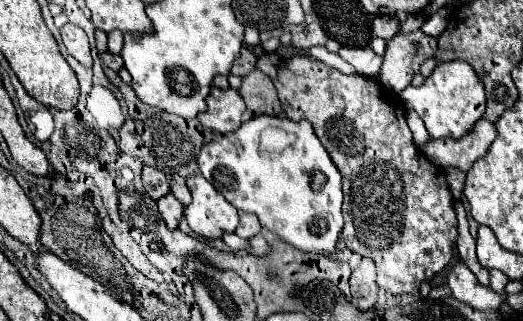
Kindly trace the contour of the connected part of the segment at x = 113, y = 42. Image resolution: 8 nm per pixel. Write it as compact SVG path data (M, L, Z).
M117 30L109 32L109 34L107 34L107 48L109 48L109 52L119 54L121 48L123 48L123 34L117 32Z

